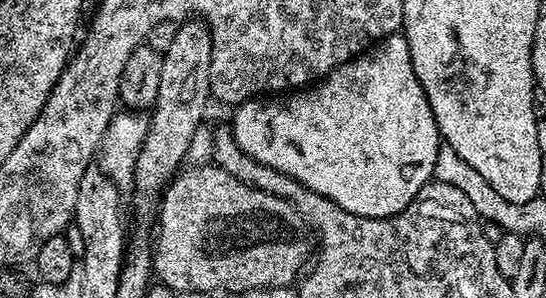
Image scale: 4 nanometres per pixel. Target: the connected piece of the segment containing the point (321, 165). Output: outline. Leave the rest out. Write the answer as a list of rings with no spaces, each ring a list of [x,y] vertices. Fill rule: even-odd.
[[[403,32],[391,33],[383,41],[371,46],[367,51],[360,54],[352,60],[342,63],[333,73],[329,73],[323,81],[315,86],[305,87],[299,91],[293,92],[292,97],[272,118],[268,121],[268,126],[260,125],[256,129],[256,104],[255,100],[243,102],[235,110],[236,118],[230,122],[232,134],[236,137],[236,142],[240,148],[240,153],[246,155],[249,153],[252,157],[257,157],[264,165],[269,165],[272,169],[277,169],[280,173],[285,173],[288,177],[293,177],[296,181],[301,181],[313,194],[328,197],[336,205],[346,211],[350,211],[359,217],[393,217],[395,213],[401,213],[402,210],[411,203],[418,195],[427,181],[433,180],[432,172],[434,163],[438,159],[438,151],[442,144],[440,128],[436,126],[436,120],[432,114],[430,103],[420,86],[418,75],[414,75],[414,63],[410,59],[410,47],[408,40],[405,39]]]

